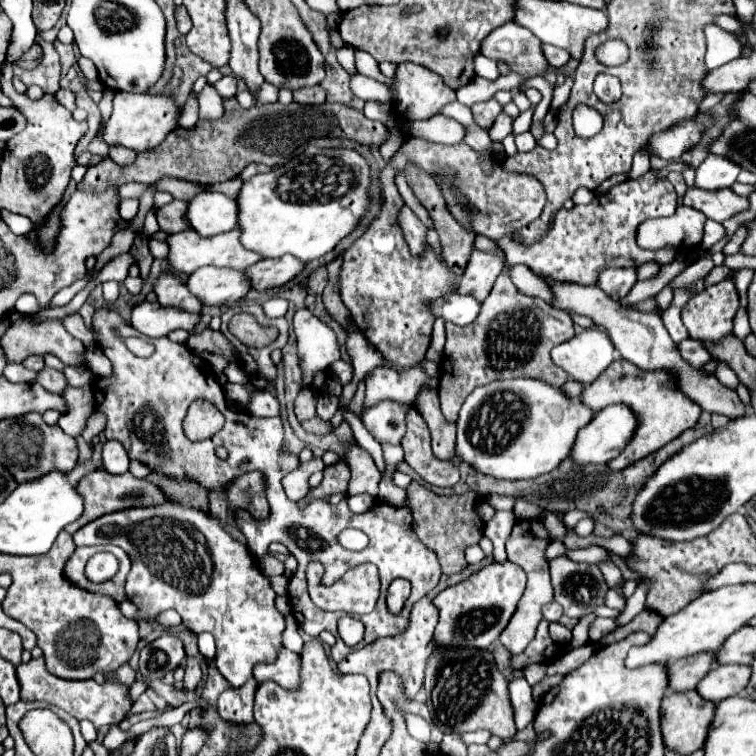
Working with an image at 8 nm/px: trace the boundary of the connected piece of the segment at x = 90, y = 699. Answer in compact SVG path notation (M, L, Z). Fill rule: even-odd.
M31 658L27 664L17 666L17 680L21 686L21 700L31 702L29 698L47 698L47 704L53 704L67 714L71 714L77 720L91 720L93 726L99 730L103 726L119 724L125 720L131 708L131 700L127 698L127 688L119 686L117 682L105 682L97 684L95 680L85 682L73 682L73 680L61 680L47 672L43 658Z

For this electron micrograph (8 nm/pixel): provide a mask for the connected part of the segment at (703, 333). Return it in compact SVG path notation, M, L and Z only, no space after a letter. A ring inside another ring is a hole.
M723 280L691 298L682 307L681 318L691 338L717 344L733 334L733 318L739 306L733 282Z

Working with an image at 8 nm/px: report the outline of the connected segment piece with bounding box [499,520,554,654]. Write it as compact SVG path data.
M517 520L517 524L513 526L513 532L507 540L507 556L513 564L521 566L527 574L527 588L525 588L525 594L523 598L519 600L519 606L511 618L511 622L507 624L507 628L501 632L499 636L499 642L511 650L511 654L517 654L517 652L523 652L527 648L527 644L533 640L535 636L535 630L539 626L539 622L543 620L541 616L541 608L543 604L551 602L554 599L554 590L551 584L549 562L545 560L545 548L547 544L551 542L545 526L541 520Z

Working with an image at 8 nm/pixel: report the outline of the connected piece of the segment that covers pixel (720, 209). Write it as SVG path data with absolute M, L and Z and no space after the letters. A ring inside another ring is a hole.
M689 188L683 196L683 204L701 210L707 218L715 222L723 222L739 212L749 210L749 200L735 194L731 188L721 188L721 190Z

